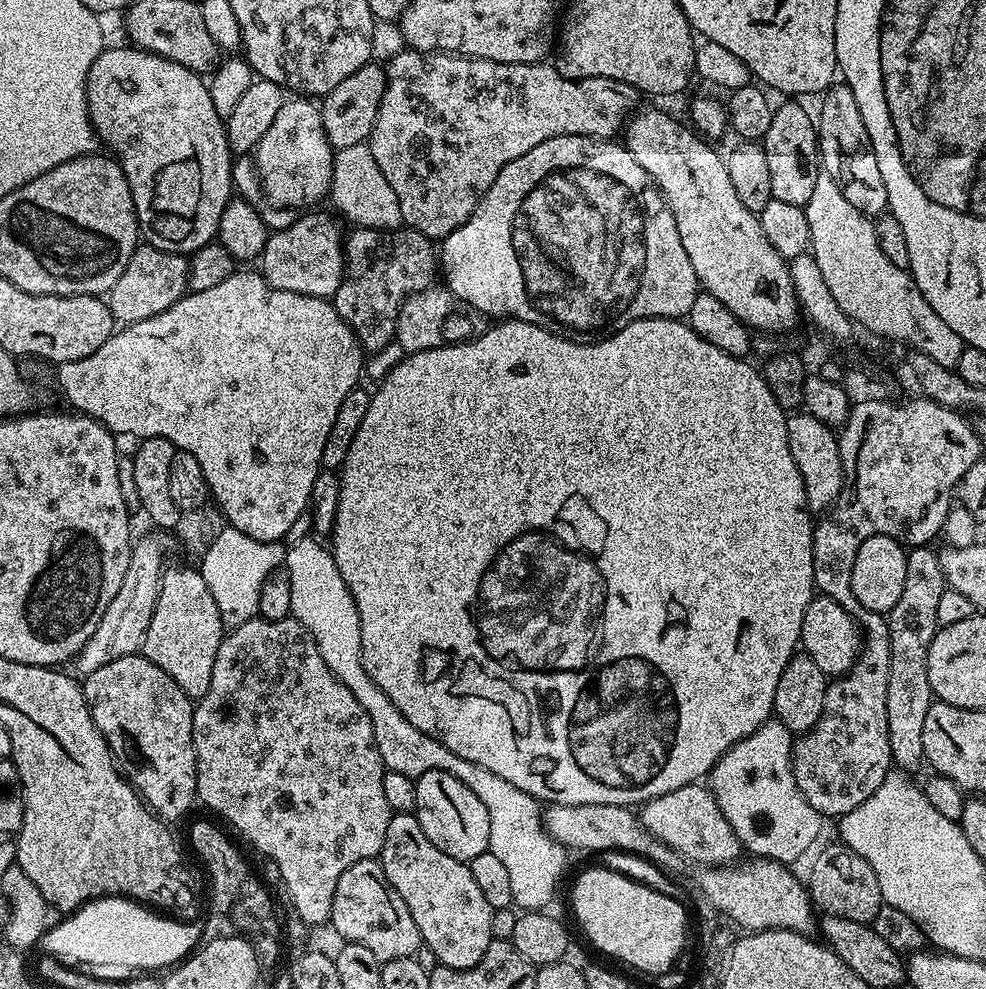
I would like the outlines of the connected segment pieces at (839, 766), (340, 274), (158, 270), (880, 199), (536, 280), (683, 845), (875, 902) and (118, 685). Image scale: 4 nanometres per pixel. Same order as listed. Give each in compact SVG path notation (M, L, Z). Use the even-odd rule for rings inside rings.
M861 611L858 616L858 623L862 629L862 643L860 652L856 655L856 660L852 663L852 671L844 673L843 676L837 676L829 683L826 690L826 702L822 702L822 718L818 718L818 722L808 732L797 735L792 745L792 773L794 774L794 782L798 782L798 790L802 790L802 794L806 798L806 802L810 802L810 806L814 806L814 810L818 810L821 817L839 818L850 814L850 810L854 810L858 806L862 806L862 802L866 802L866 798L870 798L878 790L878 786L882 786L884 780L889 779L890 773L893 771L892 755L890 754L890 734L886 726L886 686L890 682L890 634L888 633L887 619L879 612Z
M320 210L297 215L300 217L293 224L288 224L277 232L275 229L269 235L266 246L258 258L258 268L264 281L272 288L290 290L294 294L335 297L344 277L346 236L343 231L340 233L341 221L335 215L327 216L324 212L316 211Z
M141 243L134 254L130 254L130 262L126 262L126 270L122 270L118 282L114 282L106 294L113 321L123 326L154 318L154 314L162 314L162 310L170 310L170 306L174 306L174 302L181 300L189 291L188 262L187 255L158 250L153 244Z
M836 82L823 93L820 104L820 116L816 120L816 139L820 145L820 163L822 170L834 178L834 186L842 190L842 195L862 215L875 218L887 209L888 195L886 182L882 182L882 170L878 170L878 158L874 158L874 146L862 122L862 110L854 102L850 86Z
M559 136L558 138L550 138L530 150L526 150L526 154L522 154L522 158L514 158L514 162L510 162L498 174L498 178L494 178L490 190L486 190L486 194L478 202L474 214L470 214L470 218L466 223L458 226L458 230L454 230L449 236L443 237L442 243L438 248L438 264L442 269L443 275L444 272L448 275L446 287L462 302L466 302L471 308L477 308L481 316L485 318L496 316L492 318L511 318L513 320L521 320L522 322L530 322L531 324L542 326L546 330L556 333L558 336L564 336L567 340L576 340L579 344L595 344L598 340L605 340L607 336L618 334L618 330L630 326L630 322L649 320L650 318L678 320L687 317L690 306L694 306L694 298L702 290L700 279L694 274L694 266L690 266L690 257L687 256L686 250L682 246L682 238L678 238L678 226L674 222L674 214L668 209L668 203L664 200L664 196L660 193L656 183L650 178L650 174L646 174L646 170L642 170L642 166L638 166L638 162L634 162L634 158L629 154L623 143L613 142L608 138L593 138L590 136Z
M703 783L687 784L678 790L670 790L670 794L647 801L639 809L638 819L647 832L673 848L685 861L697 860L700 866L719 866L741 859L740 840L730 822L726 822L711 787Z
M843 842L828 844L812 860L812 869L806 875L806 887L812 903L821 913L838 918L850 918L853 922L872 924L884 904L878 877L870 870L870 862Z
M133 654L130 656L123 656L114 662L110 662L106 666L102 666L102 670L94 670L94 674L90 674L82 684L84 695L90 701L92 709L92 717L98 726L98 730L106 738L108 749L113 754L117 765L122 766L122 771L129 784L140 793L140 797L144 799L144 803L156 813L157 816L163 818L165 821L173 822L179 816L184 816L188 812L188 807L191 806L192 800L197 799L196 794L196 751L192 745L192 709L194 707L193 701L188 699L188 696L180 689L178 682L174 682L174 678L170 678L170 674L166 674L166 670L162 670L158 666L154 666L154 662L150 662L143 656L143 654Z

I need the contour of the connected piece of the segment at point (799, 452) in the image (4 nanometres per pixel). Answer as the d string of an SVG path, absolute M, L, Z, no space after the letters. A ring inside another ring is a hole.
M796 410L788 416L786 438L790 442L790 454L794 454L794 466L798 466L798 474L802 474L809 512L827 513L844 488L844 467L837 433L808 412Z

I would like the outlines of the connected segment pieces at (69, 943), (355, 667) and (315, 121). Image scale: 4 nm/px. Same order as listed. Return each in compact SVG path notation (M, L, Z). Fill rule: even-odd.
M101 897L88 901L75 909L64 922L49 927L41 940L41 949L47 954L73 966L112 966L132 968L128 970L156 970L152 968L171 967L183 961L198 945L205 925L198 920L186 921L180 918L166 918L153 909L128 899L127 897Z
M316 540L289 543L283 567L290 574L291 619L297 620L311 634L318 646L318 654L322 654L322 662L330 666L342 686L346 686L346 690L358 698L358 706L366 710L385 769L417 778L436 768L454 775L464 786L468 786L486 806L490 816L488 851L506 865L510 887L514 889L513 901L521 904L519 907L524 910L547 909L556 892L556 883L564 872L566 848L545 830L538 801L518 790L518 786L510 786L506 778L490 774L490 770L485 770L483 766L474 766L474 762L469 762L467 758L458 758L454 750L446 750L442 742L430 738L430 734L422 734L418 726L410 726L398 706L394 706L394 702L390 702L390 698L378 690L374 678L370 678L370 674L366 674L366 666L362 666L362 626L358 622L358 606L354 606L354 598L346 582L342 582L342 574L338 574L338 566L325 545L323 548Z
M308 98L285 99L270 130L262 134L262 142L254 149L260 184L276 204L284 208L308 210L329 195L332 187L334 149L326 138L319 107Z

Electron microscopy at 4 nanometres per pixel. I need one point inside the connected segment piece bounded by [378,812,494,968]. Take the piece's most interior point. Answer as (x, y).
(453, 917)

